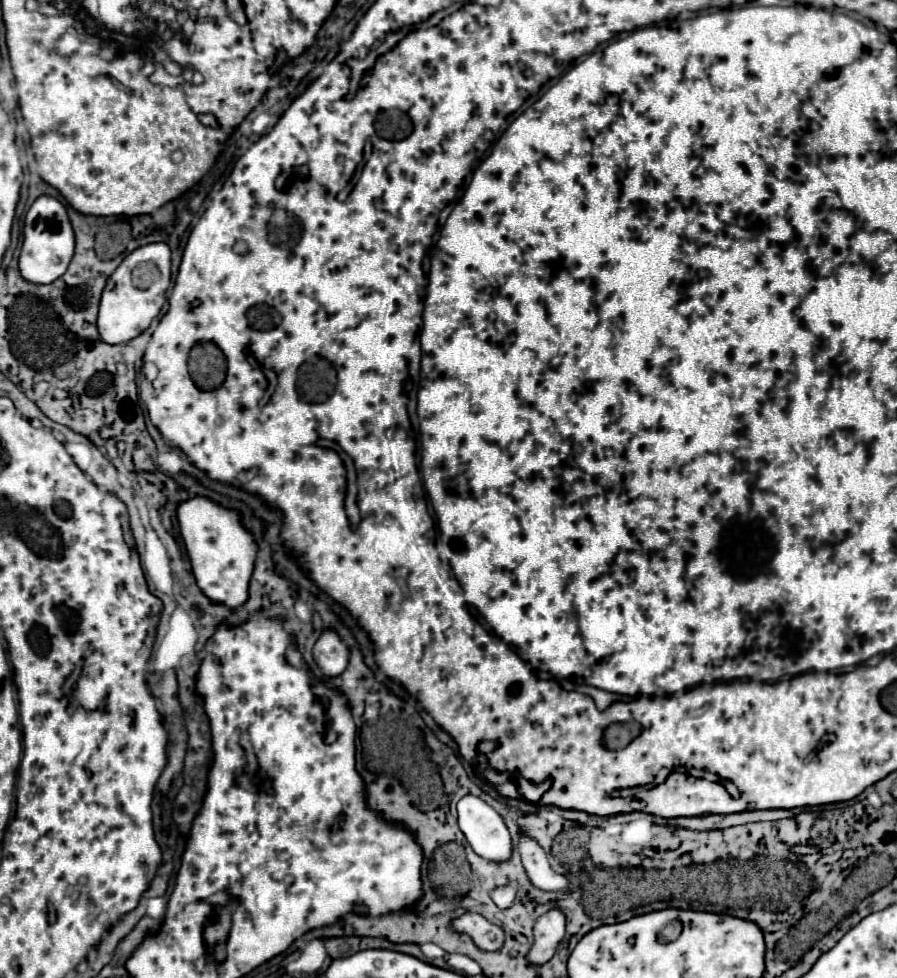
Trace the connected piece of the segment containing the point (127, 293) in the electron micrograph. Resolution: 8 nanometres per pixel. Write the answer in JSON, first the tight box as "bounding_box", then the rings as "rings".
{"bounding_box":[97,242,171,344],"rings":[[[163,242],[145,244],[133,250],[129,256],[125,256],[125,260],[107,280],[101,294],[97,318],[101,340],[107,344],[123,344],[137,338],[143,330],[147,330],[165,302],[165,292],[169,284],[171,284],[171,250],[167,244]]]}

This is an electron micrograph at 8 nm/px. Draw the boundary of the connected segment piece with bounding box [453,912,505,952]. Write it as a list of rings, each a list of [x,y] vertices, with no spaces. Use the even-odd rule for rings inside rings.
[[[467,912],[461,918],[453,920],[453,928],[457,932],[471,936],[475,946],[481,950],[487,950],[487,952],[497,952],[504,943],[505,935],[502,928],[491,924],[481,914]]]

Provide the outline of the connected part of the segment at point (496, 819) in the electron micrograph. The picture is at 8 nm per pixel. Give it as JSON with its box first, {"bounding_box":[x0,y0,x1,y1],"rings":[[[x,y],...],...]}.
{"bounding_box":[457,796,511,862],"rings":[[[463,796],[457,804],[459,828],[463,830],[471,848],[495,862],[509,860],[511,856],[511,836],[503,818],[481,798]]]}

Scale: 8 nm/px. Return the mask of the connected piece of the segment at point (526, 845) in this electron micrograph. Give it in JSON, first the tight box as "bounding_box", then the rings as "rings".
{"bounding_box":[517,830,567,890],"rings":[[[519,830],[519,840],[517,840],[517,850],[521,854],[525,872],[529,880],[541,888],[541,890],[567,890],[567,878],[561,874],[555,874],[549,866],[545,850],[537,844],[535,838],[527,836],[523,830]]]}

